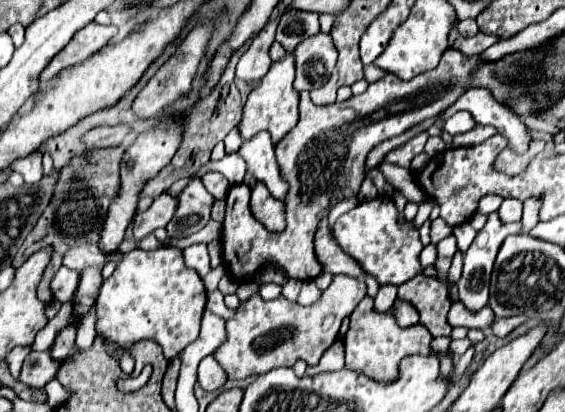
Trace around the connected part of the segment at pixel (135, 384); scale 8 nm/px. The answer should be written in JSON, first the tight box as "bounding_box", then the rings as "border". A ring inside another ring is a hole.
{"bounding_box":[117,363,151,391],"border":[[[147,363],[143,367],[143,371],[141,371],[141,375],[137,379],[133,379],[133,377],[117,379],[117,389],[121,389],[121,391],[139,391],[141,387],[145,387],[149,377],[151,377],[151,363]]]}

